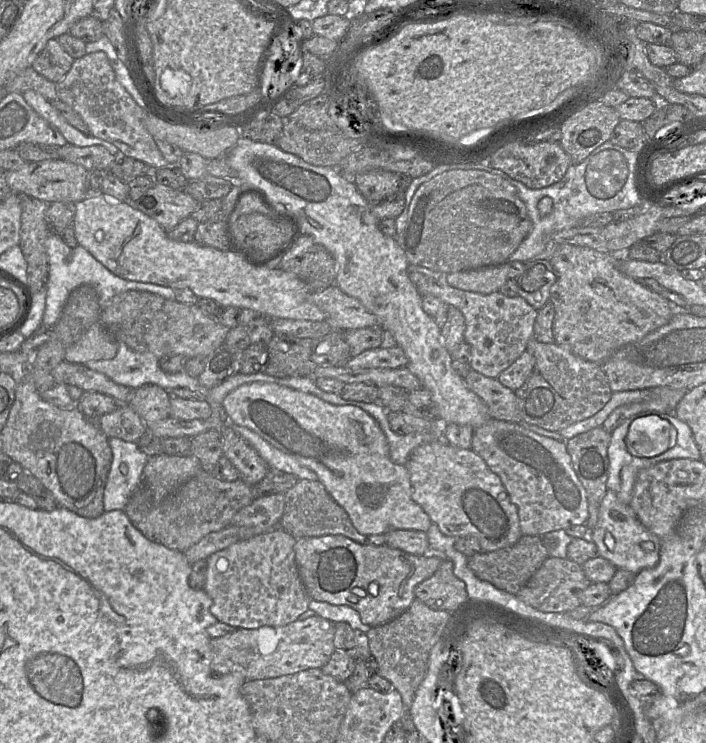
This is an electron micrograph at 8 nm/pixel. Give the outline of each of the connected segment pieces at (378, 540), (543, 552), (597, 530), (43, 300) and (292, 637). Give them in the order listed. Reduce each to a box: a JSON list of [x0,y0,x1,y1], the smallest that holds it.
[[278,480,386,546],[468,535,549,595],[588,490,662,574],[19,233,175,338],[211,615,336,680]]

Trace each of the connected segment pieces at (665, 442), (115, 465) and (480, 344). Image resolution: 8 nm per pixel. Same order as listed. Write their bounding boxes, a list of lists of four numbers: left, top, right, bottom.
[[626,414,677,458],[104,439,149,512],[407,264,538,378]]

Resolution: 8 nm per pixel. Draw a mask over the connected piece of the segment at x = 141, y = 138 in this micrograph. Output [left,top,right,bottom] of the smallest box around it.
[56,52,169,171]

